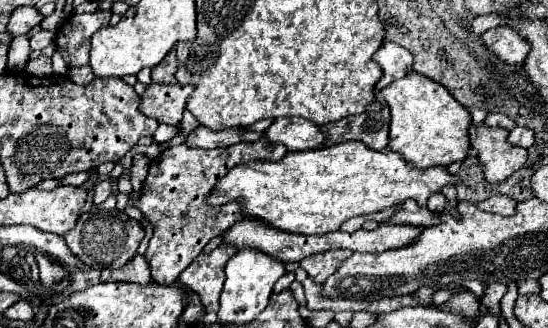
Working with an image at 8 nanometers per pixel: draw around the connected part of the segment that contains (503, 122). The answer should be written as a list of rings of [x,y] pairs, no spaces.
[[[488,114],[486,120],[484,120],[484,124],[486,124],[488,128],[504,128],[504,130],[510,130],[510,128],[516,126],[516,122],[510,120],[510,118],[504,116],[504,114]]]

